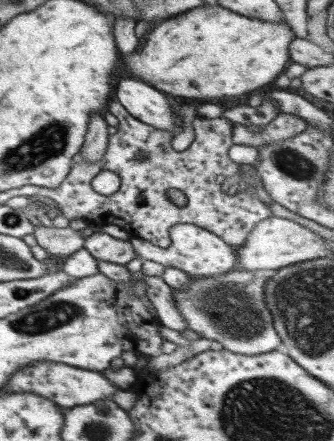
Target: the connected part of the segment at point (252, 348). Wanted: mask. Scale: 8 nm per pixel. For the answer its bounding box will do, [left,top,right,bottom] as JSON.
[170,268,281,355]

